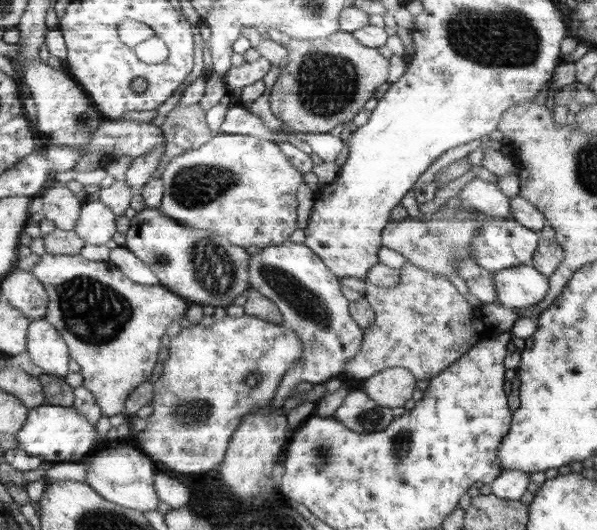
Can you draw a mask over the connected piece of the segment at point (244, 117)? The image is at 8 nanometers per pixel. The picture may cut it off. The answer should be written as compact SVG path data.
M245 105L229 106L221 129L214 131L214 135L216 133L249 135L258 139L273 141L277 144L287 140L283 131L270 130L262 122L262 119L251 113Z

